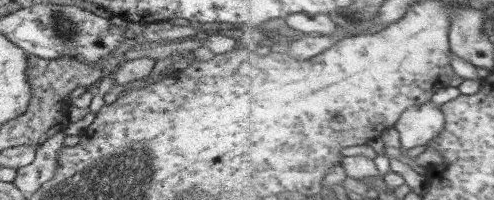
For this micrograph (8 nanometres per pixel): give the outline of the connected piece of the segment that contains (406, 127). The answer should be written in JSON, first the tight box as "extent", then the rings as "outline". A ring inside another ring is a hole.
{"extent":[395,101,446,152],"outline":[[[431,101],[406,110],[395,128],[401,133],[402,150],[407,152],[420,145],[430,146],[432,140],[445,132],[446,125],[443,106]]]}

